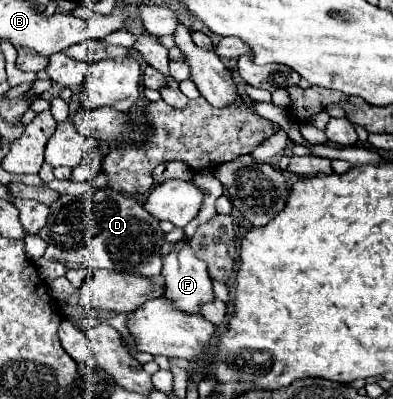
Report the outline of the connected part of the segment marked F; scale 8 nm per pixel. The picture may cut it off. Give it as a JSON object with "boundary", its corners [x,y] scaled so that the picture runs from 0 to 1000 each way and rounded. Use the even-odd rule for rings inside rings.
{"boundary":[[[476,609],[445,619],[420,644],[415,694],[425,714],[420,739],[435,749],[440,769],[466,784],[511,789],[511,764],[547,754],[542,704],[527,669],[491,639]]]}

